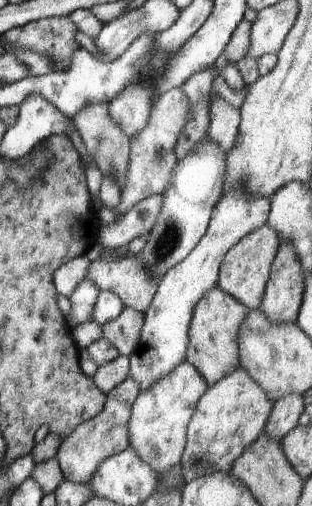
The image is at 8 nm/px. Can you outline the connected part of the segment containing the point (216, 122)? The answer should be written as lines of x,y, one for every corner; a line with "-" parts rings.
215,93
211,98
213,104
210,107
211,122
208,126
207,138
228,153
235,144
241,120
240,110
235,110
229,102
225,102

